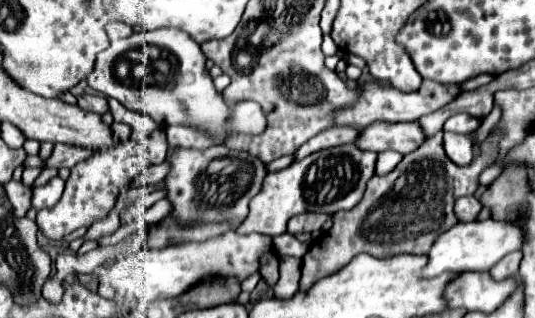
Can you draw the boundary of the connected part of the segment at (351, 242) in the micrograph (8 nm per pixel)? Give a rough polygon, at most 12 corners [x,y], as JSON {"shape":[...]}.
{"shape":[[443,131],[367,183],[305,253],[301,289],[359,253],[425,255],[491,165]]}

